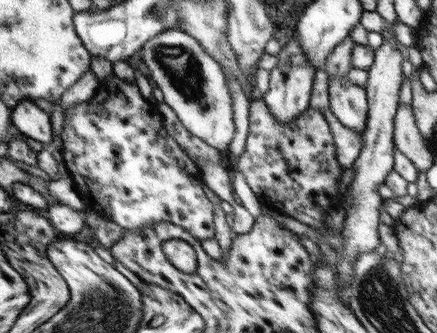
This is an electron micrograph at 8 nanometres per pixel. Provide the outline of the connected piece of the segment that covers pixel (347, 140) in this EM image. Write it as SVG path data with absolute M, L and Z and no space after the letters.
M329 109L320 113L330 125L330 133L334 137L334 147L336 147L336 159L338 159L342 169L348 169L353 165L354 159L359 154L361 134L344 127Z

